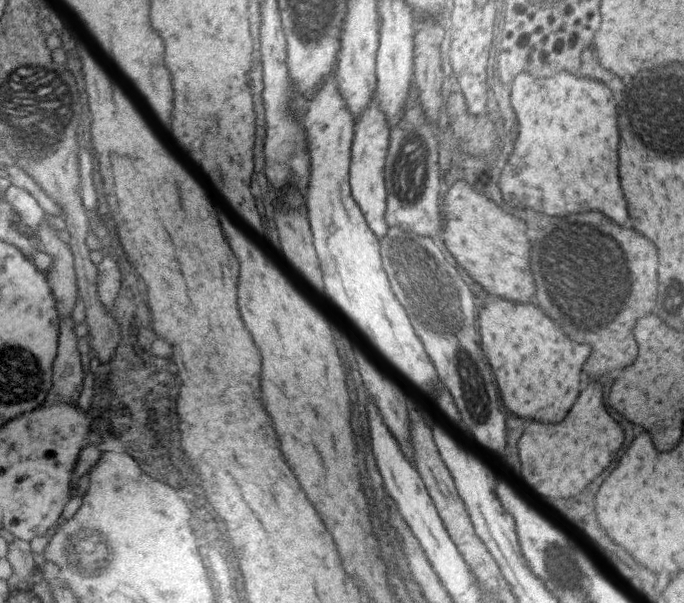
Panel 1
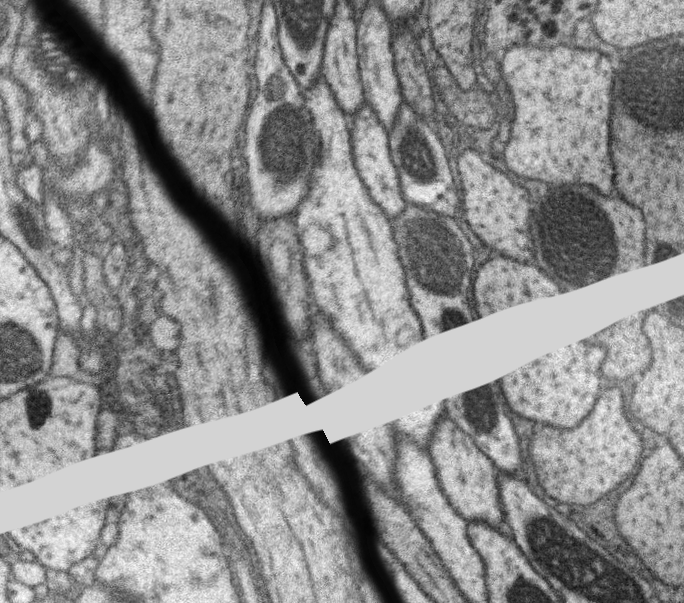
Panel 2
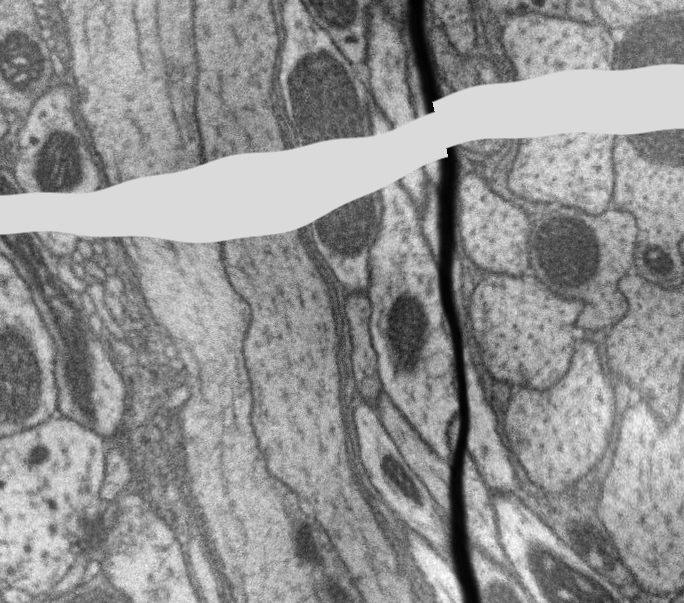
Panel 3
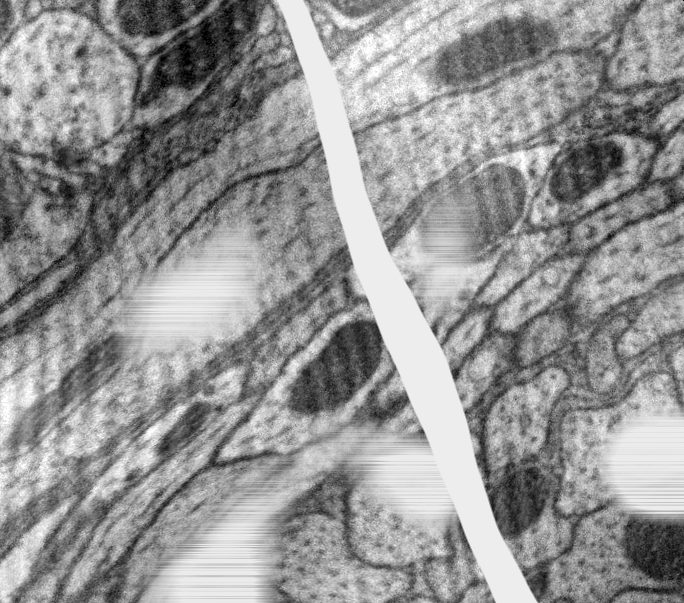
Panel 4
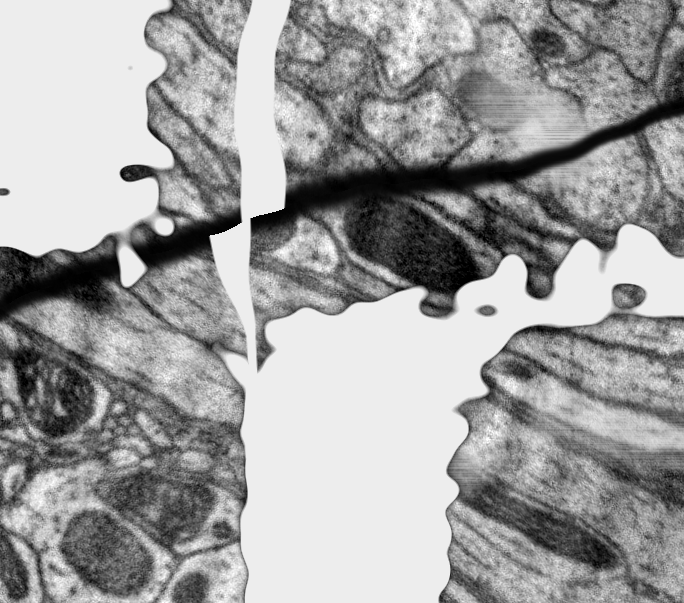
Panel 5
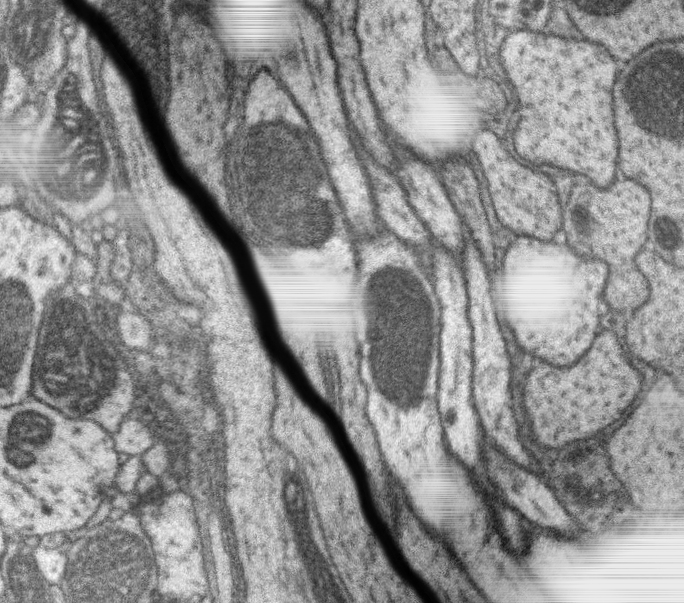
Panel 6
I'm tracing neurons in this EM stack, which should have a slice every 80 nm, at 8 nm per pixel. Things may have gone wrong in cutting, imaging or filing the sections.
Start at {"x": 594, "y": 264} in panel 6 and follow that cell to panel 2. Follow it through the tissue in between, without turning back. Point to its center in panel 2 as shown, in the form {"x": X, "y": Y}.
{"x": 546, "y": 376}

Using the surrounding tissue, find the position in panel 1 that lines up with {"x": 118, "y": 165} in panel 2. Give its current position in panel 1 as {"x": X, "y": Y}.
{"x": 102, "y": 183}

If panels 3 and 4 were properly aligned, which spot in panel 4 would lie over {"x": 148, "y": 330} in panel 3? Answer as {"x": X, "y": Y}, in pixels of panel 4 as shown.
{"x": 246, "y": 96}

